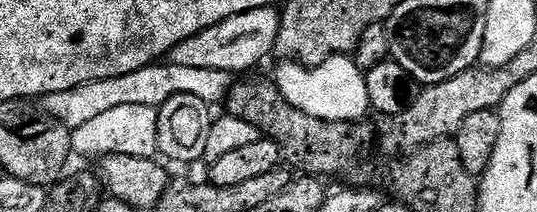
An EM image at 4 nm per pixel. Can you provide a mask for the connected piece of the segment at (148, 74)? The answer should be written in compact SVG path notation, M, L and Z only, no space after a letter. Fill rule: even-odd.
M156 64L141 68L137 72L129 72L125 76L81 84L65 92L44 94L41 108L49 112L53 120L61 120L61 124L65 124L68 130L73 131L81 128L81 124L95 119L96 116L102 116L112 108L121 108L124 104L145 104L158 108L165 104L165 100L178 94L197 96L197 100L208 104L222 103L231 91L232 85L232 75L225 72L217 72L209 68L181 68L170 64Z

